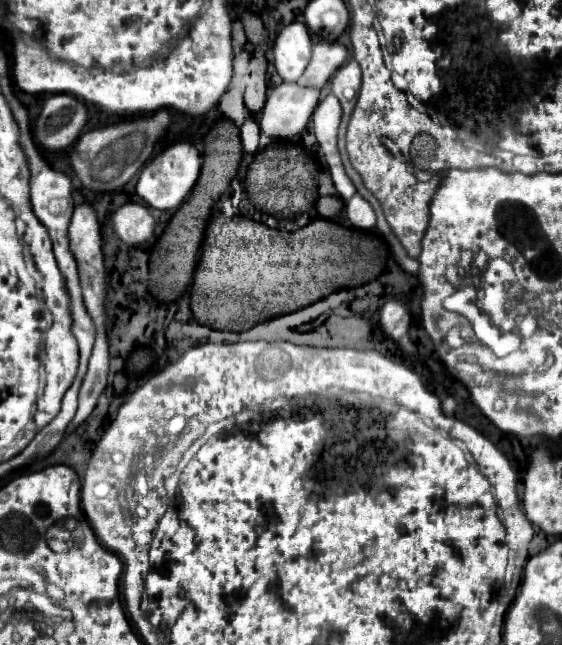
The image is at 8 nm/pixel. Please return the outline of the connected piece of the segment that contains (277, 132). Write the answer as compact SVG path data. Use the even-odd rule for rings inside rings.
M296 82L276 86L258 118L260 130L272 138L292 140L300 136L320 100L318 88L304 88Z

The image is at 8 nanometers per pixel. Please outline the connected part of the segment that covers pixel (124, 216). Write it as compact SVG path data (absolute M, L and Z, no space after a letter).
M130 202L112 214L112 226L120 240L128 244L144 244L154 236L156 220L144 204Z

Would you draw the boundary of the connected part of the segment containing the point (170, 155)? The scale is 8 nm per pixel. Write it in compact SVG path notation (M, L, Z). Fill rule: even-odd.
M188 140L174 142L172 146L168 146L164 152L160 152L154 160L150 160L142 168L138 176L138 184L136 184L136 194L152 208L176 210L184 202L184 198L190 194L190 190L194 188L200 176L200 168L202 168L202 156L198 148Z

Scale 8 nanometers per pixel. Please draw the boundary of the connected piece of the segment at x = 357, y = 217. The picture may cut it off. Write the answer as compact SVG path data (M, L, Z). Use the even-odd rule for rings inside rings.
M358 192L346 202L346 214L348 214L348 220L354 226L358 226L358 228L366 228L368 230L368 228L372 228L376 224L374 208Z

